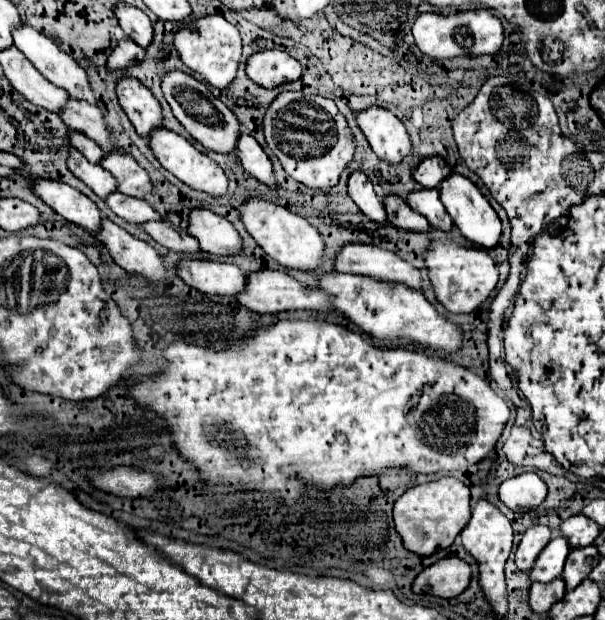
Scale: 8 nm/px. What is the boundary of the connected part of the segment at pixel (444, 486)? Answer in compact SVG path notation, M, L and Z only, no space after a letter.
M444 476L436 482L406 490L394 504L394 524L404 546L418 556L430 556L436 550L452 546L454 538L470 520L470 488L456 478Z

